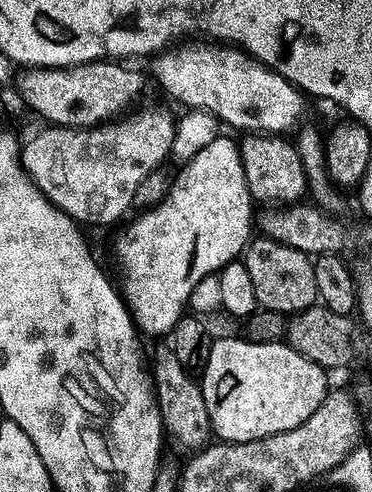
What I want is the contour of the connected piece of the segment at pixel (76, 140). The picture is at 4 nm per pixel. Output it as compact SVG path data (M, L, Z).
M146 111L136 119L114 121L109 125L92 127L88 131L75 131L73 127L47 126L30 144L21 148L22 167L30 180L42 191L42 196L52 205L56 205L66 215L71 215L79 225L95 223L106 227L109 223L118 223L136 201L136 192L144 185L144 177L159 170L165 159L171 158L174 138L178 132L175 116L166 111Z

